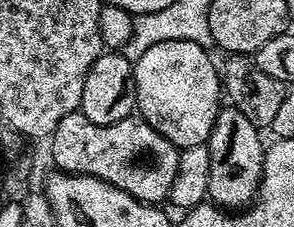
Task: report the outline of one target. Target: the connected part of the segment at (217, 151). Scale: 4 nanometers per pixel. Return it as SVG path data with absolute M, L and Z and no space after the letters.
M231 107L221 108L214 119L214 127L206 142L210 151L210 183L208 197L215 204L229 210L240 211L252 204L257 189L260 187L260 176L264 174L265 142L260 142L261 130L242 111Z

